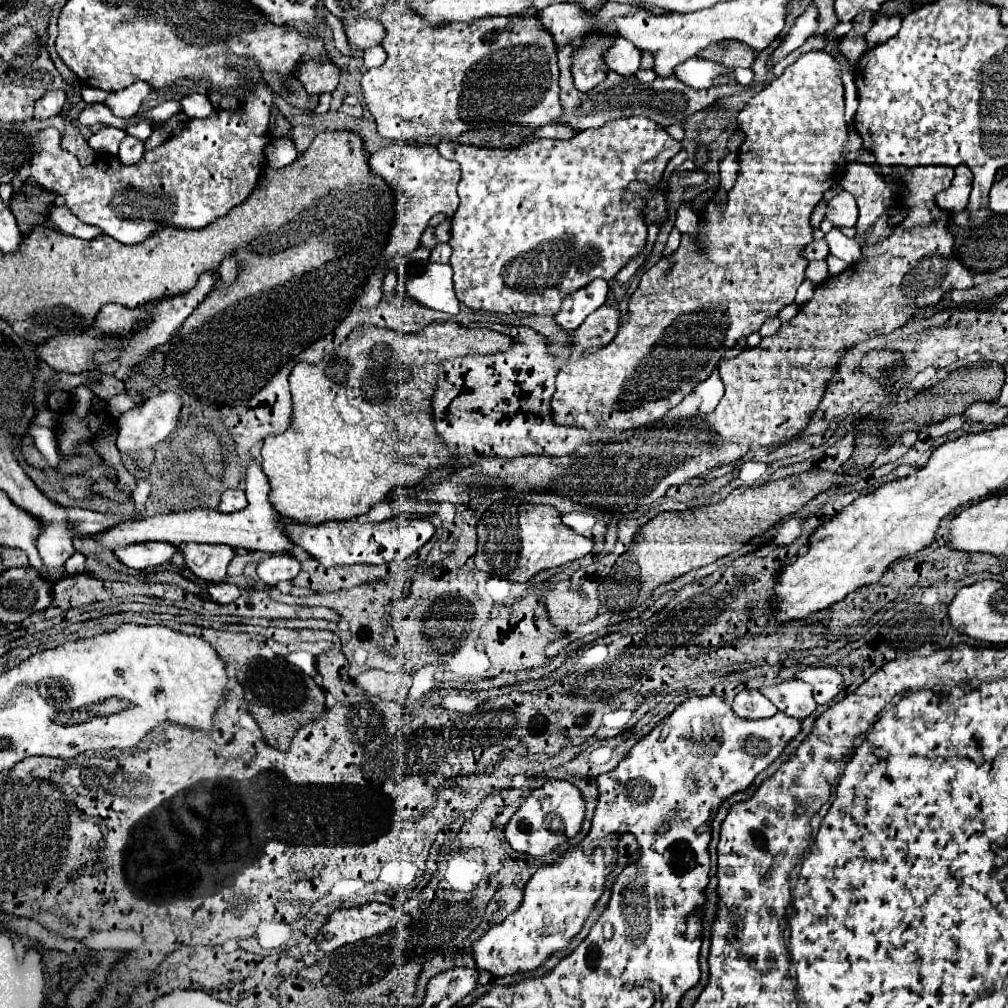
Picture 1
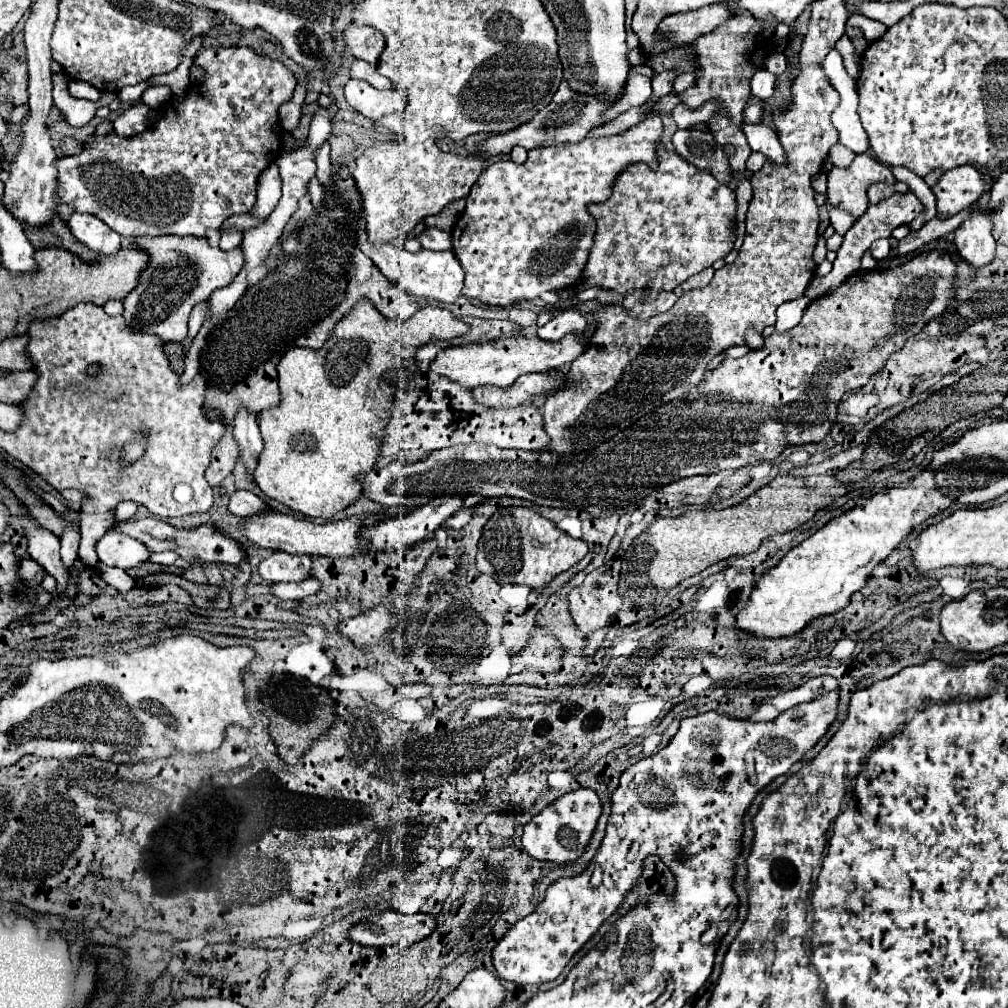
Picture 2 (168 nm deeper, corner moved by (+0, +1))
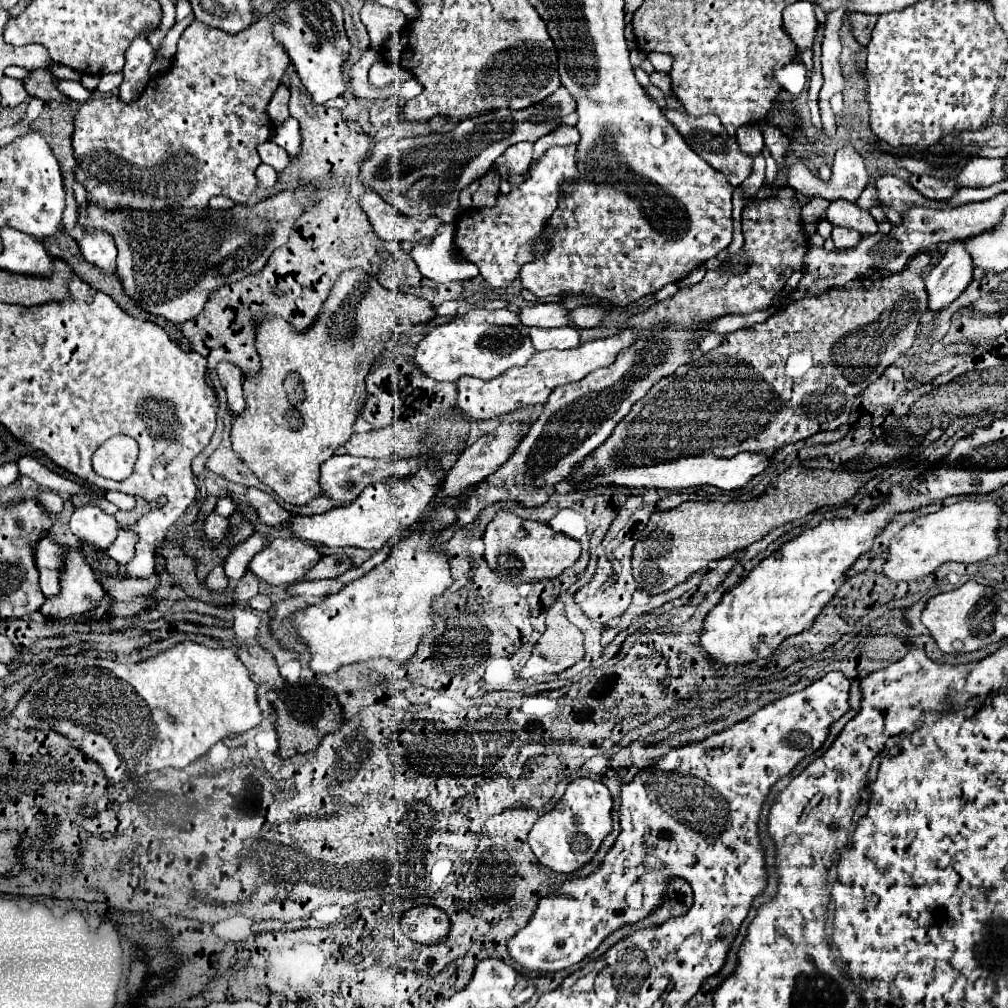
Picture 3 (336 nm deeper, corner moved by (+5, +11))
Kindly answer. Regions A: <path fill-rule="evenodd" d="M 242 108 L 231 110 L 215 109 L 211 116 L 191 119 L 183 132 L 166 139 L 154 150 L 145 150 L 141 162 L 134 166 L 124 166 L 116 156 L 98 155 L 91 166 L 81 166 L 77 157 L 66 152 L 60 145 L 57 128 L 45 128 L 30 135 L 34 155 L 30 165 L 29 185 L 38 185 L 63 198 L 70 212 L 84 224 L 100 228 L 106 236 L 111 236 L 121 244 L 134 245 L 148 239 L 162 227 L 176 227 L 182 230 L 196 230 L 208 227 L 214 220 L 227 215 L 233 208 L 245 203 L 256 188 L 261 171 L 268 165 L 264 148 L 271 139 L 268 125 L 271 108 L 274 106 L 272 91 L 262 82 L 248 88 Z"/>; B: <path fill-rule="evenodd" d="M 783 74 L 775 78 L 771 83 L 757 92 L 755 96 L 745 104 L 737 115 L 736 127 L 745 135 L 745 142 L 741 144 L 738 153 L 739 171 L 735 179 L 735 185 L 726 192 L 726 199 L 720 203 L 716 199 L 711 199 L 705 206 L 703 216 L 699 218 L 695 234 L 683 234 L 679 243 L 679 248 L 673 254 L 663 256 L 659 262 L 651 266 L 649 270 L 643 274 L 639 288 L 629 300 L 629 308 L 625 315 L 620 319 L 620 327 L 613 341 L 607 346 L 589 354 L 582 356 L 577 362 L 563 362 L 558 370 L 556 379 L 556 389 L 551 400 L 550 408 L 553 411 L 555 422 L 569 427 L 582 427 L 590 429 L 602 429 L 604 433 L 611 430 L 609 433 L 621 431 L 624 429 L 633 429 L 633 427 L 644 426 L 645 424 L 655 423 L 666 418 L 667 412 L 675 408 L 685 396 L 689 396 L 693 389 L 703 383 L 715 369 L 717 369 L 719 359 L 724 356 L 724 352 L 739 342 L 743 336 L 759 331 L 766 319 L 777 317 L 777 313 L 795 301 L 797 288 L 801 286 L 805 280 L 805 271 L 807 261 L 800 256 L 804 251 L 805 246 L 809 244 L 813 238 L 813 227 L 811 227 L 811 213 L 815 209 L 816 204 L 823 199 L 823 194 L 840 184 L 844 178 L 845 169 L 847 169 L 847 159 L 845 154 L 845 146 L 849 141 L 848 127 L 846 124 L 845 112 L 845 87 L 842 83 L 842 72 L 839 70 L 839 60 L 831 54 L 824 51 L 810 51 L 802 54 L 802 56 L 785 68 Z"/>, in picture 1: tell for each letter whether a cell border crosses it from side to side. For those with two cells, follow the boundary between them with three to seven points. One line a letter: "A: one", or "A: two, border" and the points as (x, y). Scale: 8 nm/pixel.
A: one
B: one

